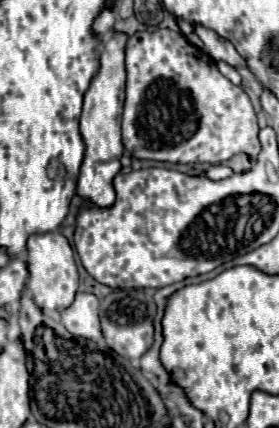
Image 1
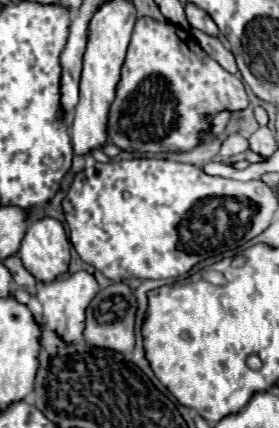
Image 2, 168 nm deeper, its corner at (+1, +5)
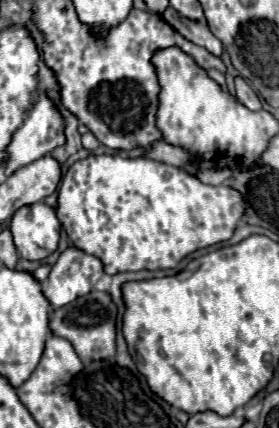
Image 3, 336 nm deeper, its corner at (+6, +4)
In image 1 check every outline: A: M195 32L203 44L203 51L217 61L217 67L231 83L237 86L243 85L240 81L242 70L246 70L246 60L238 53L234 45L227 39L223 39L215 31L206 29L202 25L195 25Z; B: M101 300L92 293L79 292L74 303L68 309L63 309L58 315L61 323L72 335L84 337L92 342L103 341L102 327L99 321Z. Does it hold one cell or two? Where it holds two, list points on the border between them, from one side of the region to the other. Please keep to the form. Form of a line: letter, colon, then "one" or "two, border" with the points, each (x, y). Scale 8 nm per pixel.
A: two, border (217, 62), (221, 60), (241, 71)
B: one

